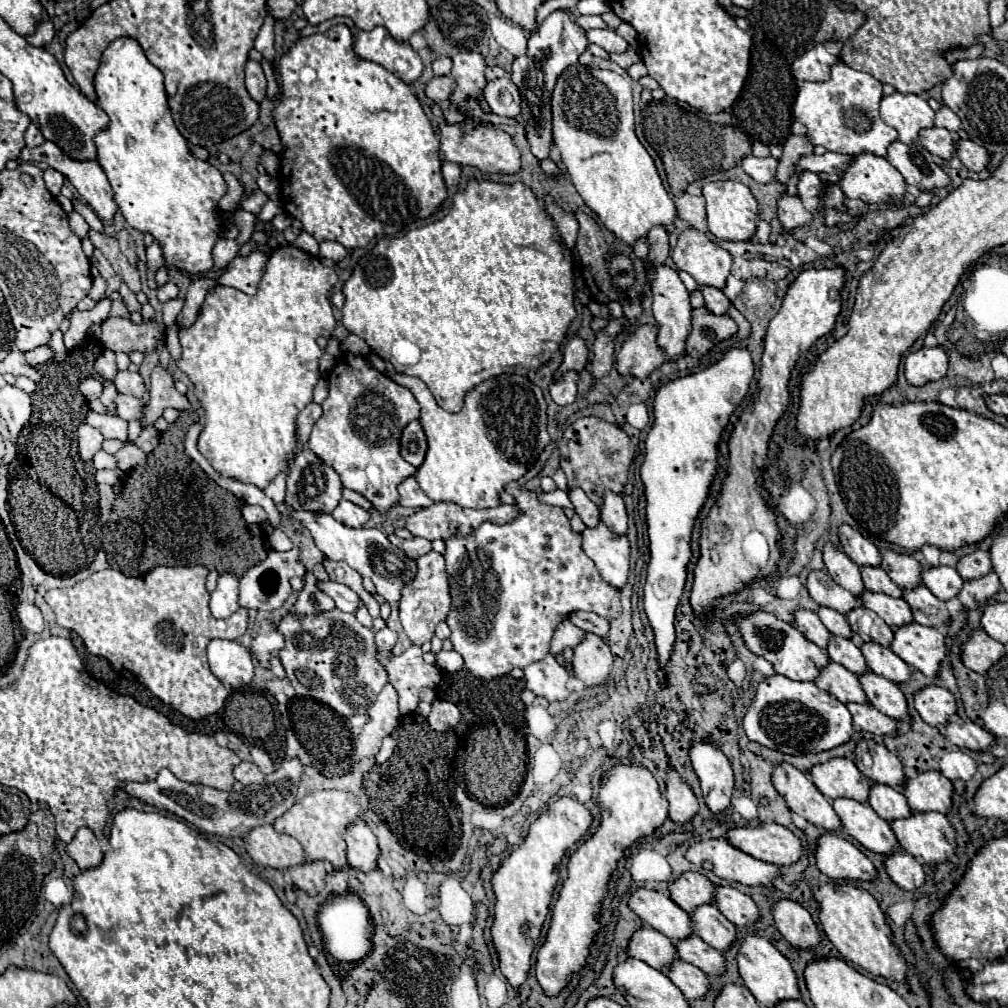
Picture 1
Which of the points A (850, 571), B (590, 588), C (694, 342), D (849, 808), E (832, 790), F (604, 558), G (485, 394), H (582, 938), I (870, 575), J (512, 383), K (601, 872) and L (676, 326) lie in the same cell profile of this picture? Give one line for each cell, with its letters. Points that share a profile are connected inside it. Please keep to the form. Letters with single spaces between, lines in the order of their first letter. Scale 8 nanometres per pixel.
A
B
C
D
E
F
G J
H K
I
L

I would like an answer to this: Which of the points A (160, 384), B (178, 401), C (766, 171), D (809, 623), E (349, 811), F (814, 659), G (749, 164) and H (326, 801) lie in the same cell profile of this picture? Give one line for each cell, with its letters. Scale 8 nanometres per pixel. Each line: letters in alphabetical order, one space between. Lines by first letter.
A B
C G
D
E H
F

